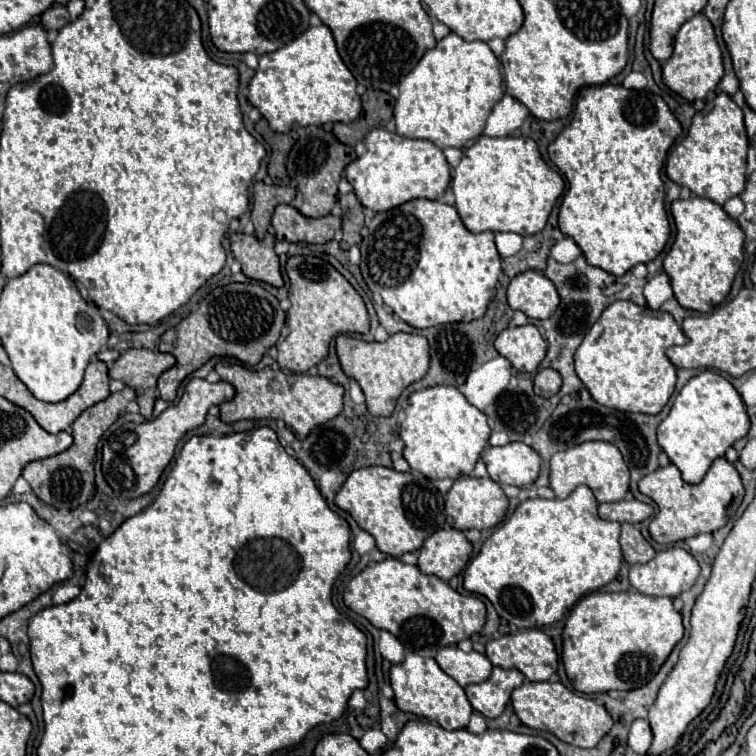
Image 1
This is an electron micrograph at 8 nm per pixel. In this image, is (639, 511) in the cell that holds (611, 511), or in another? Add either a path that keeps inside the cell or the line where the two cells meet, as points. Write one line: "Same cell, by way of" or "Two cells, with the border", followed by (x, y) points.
Same cell, by way of (620, 506)

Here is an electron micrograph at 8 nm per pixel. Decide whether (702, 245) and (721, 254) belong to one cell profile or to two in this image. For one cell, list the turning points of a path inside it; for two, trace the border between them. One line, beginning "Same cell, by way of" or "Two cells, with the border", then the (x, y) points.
Same cell, by way of (719, 252)

